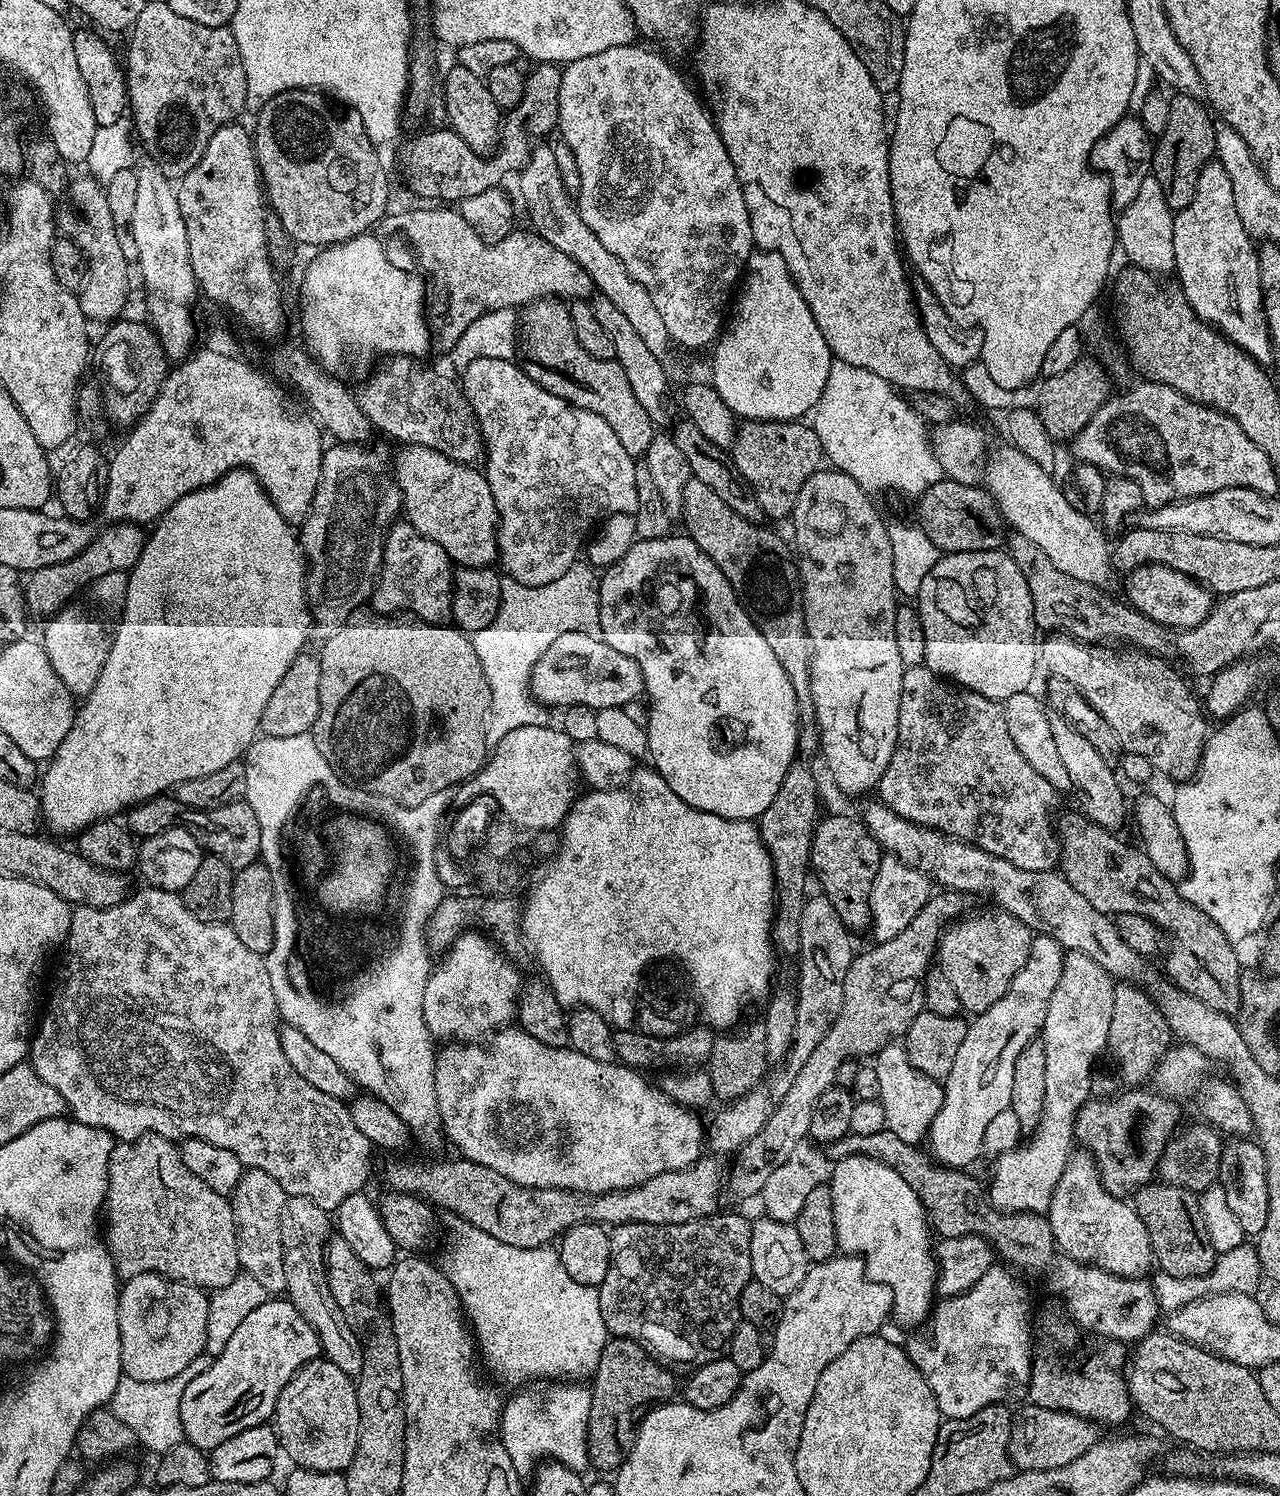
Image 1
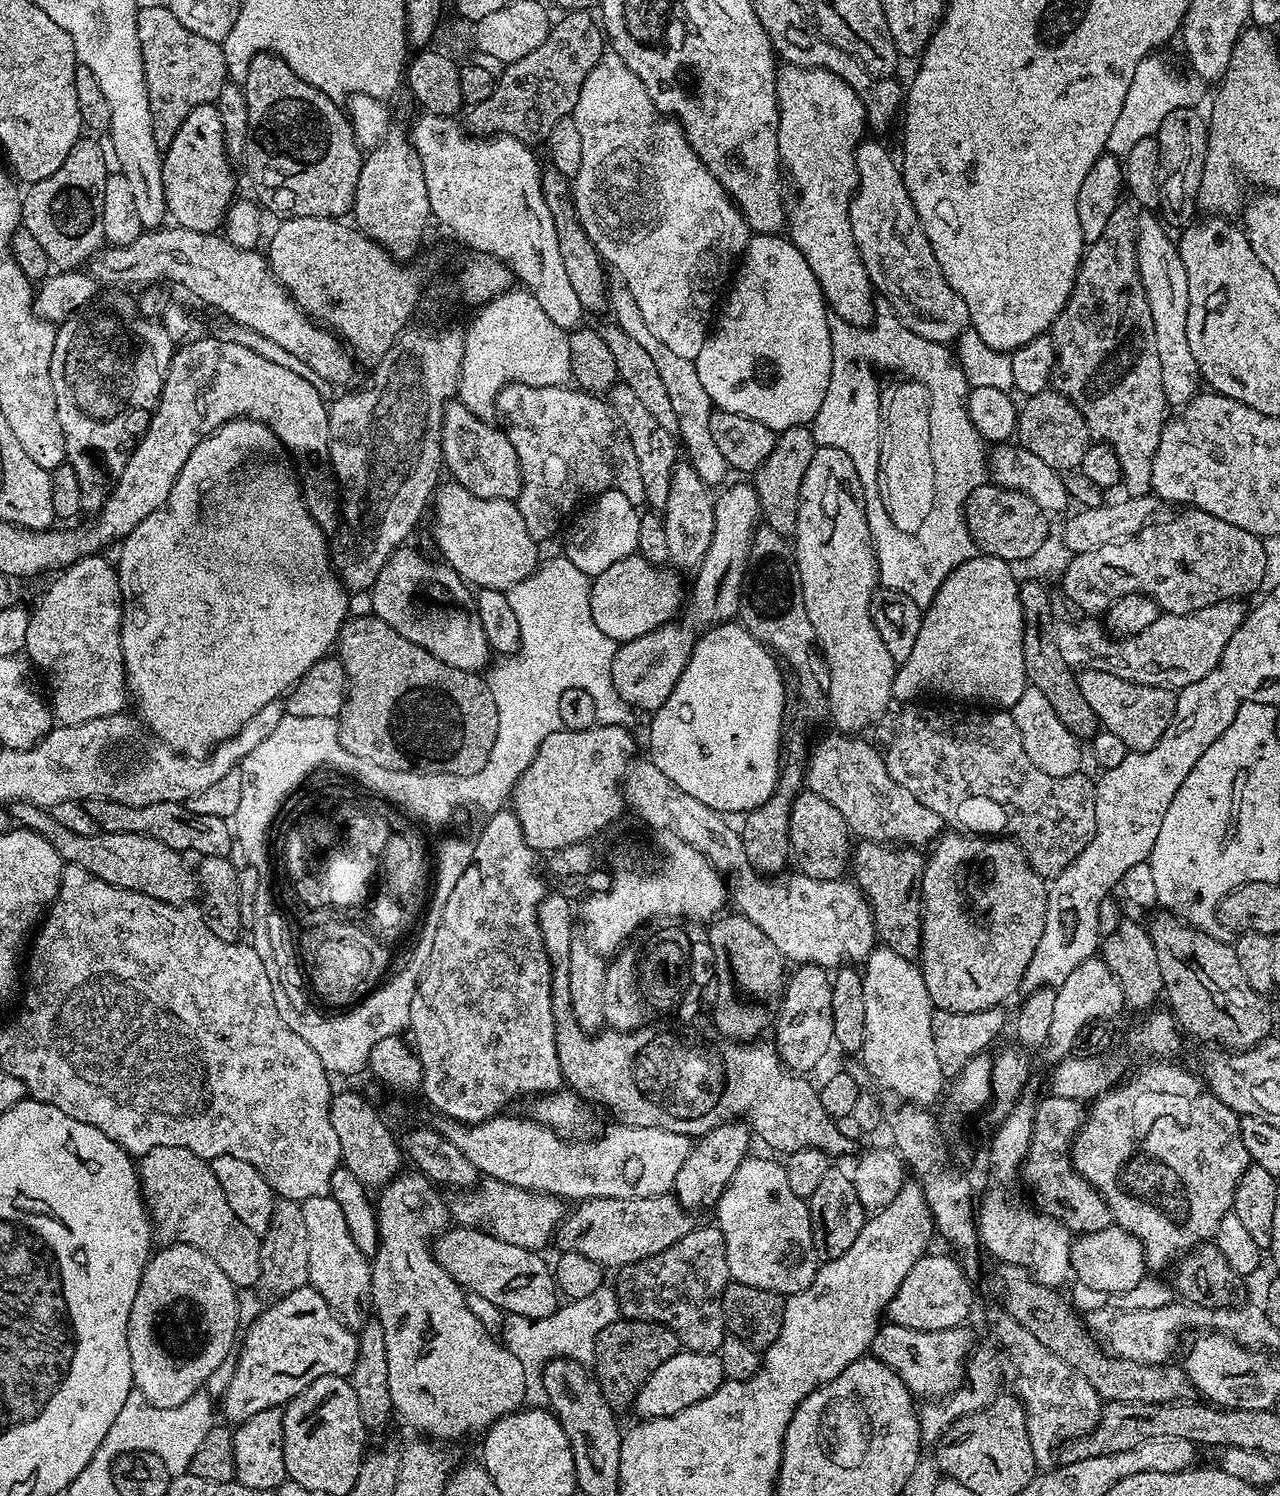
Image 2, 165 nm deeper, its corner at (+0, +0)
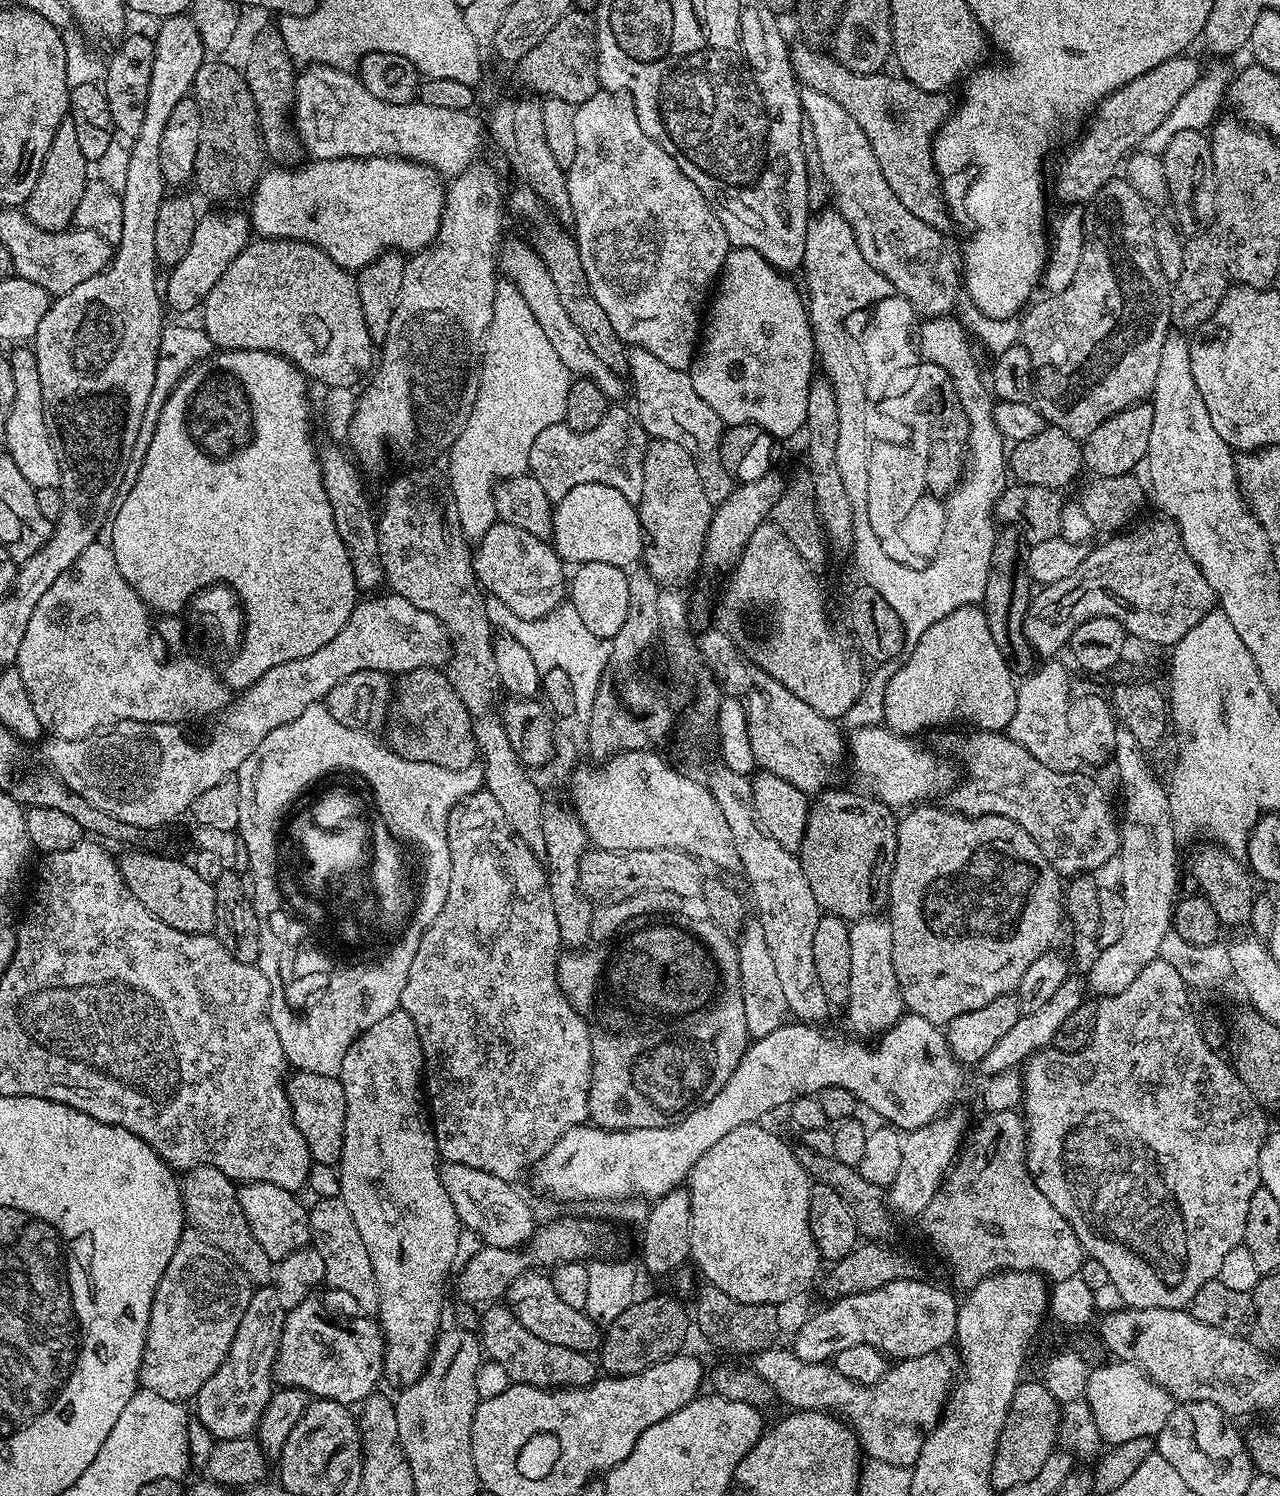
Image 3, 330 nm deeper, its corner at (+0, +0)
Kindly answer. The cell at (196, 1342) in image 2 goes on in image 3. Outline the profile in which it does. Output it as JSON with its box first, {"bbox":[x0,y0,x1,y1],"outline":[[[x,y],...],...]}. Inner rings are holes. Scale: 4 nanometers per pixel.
{"bbox":[140,1231,253,1402],"outline":[[[185,1231],[154,1290],[140,1384],[162,1398],[181,1402],[195,1398],[206,1378],[222,1366],[253,1291],[248,1275],[225,1252],[201,1233]]]}

